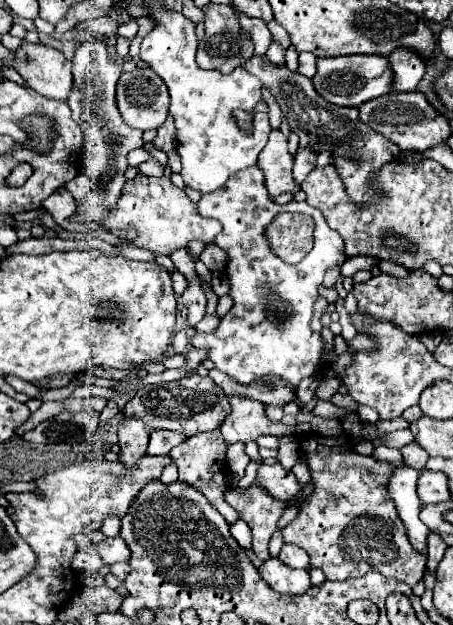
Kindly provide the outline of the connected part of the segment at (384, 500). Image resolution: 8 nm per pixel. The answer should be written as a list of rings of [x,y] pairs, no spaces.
[[[312,432],[300,440],[300,450],[304,450],[312,470],[314,494],[300,508],[298,518],[282,530],[284,542],[306,550],[310,564],[320,568],[326,580],[360,578],[368,572],[380,572],[386,578],[416,586],[424,576],[426,562],[422,556],[414,556],[406,532],[398,524],[394,502],[386,492],[390,464],[360,456],[348,444],[352,440],[344,432],[338,438]]]

